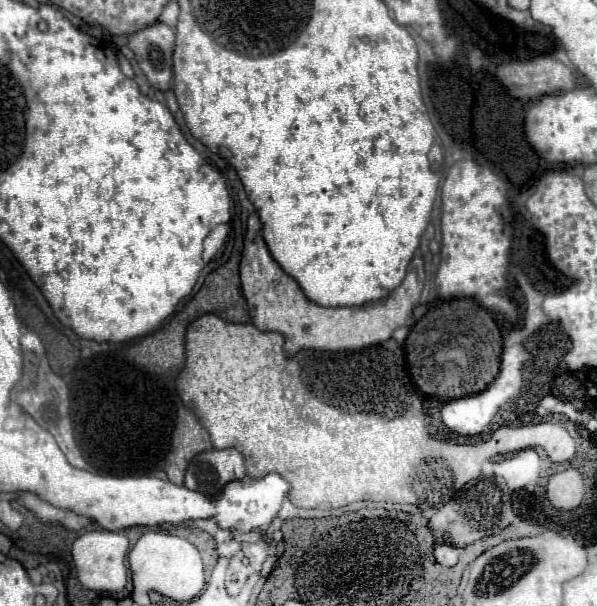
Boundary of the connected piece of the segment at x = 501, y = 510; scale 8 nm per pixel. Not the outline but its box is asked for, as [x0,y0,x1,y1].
[429,477,515,547]

